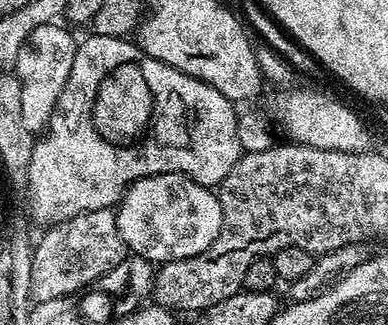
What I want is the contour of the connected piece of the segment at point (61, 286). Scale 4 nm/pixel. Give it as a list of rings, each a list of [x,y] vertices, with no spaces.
[[[113,209],[89,210],[63,222],[55,222],[47,230],[50,231],[42,239],[37,239],[34,256],[31,260],[30,293],[36,302],[77,295],[93,285],[105,273],[112,272],[112,268],[116,268],[116,264],[120,264],[128,257],[126,244],[118,231],[118,215]]]

